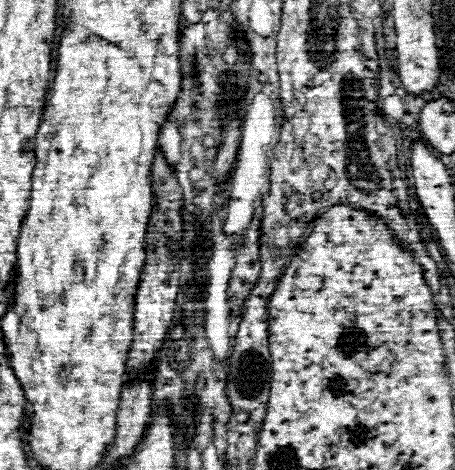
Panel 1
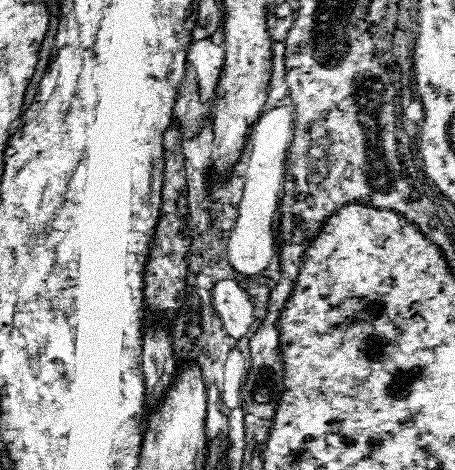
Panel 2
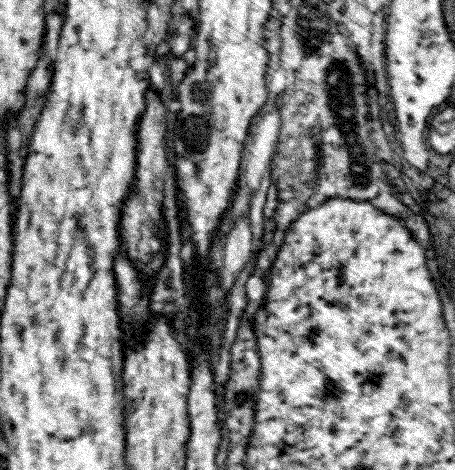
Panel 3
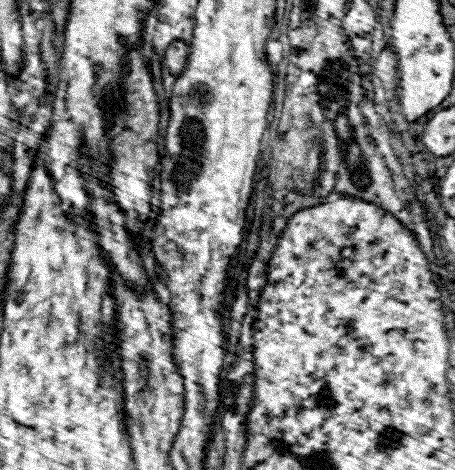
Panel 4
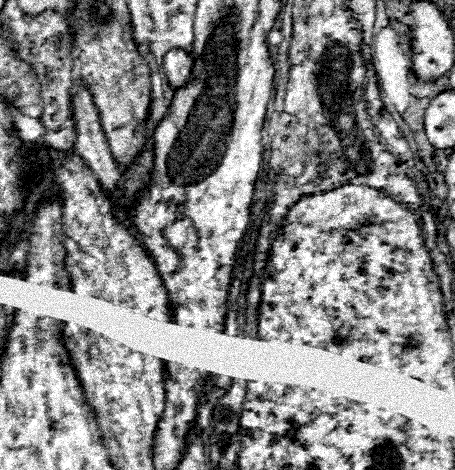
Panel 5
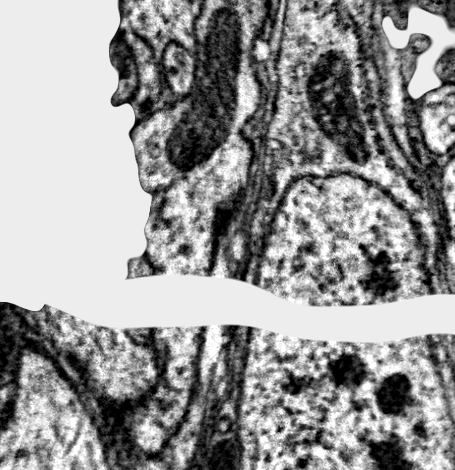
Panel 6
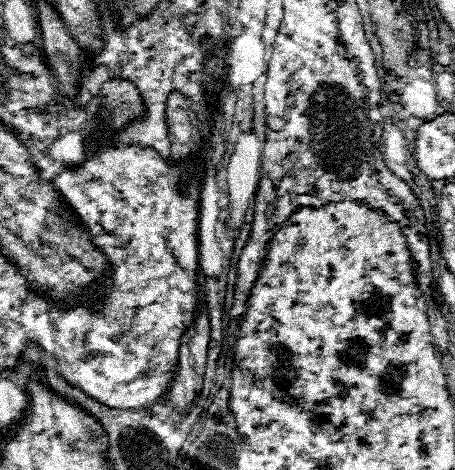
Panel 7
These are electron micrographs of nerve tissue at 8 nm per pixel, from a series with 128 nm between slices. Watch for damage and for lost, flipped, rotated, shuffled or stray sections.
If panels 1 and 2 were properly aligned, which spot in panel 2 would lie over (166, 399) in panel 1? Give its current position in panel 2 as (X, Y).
(188, 403)

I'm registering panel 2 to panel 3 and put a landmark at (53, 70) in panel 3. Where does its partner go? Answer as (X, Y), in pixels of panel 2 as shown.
(45, 69)

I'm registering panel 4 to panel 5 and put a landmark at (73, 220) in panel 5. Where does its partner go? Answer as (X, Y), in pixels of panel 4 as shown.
(69, 235)

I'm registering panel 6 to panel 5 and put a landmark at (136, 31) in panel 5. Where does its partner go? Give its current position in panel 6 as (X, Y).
(137, 9)

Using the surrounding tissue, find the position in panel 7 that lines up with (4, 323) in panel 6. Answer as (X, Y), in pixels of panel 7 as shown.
(6, 303)

